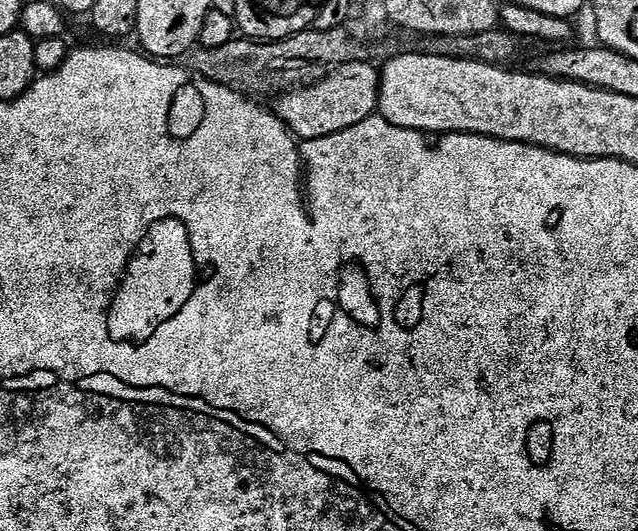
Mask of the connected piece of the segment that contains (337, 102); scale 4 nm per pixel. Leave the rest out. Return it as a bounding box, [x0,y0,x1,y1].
[272,62,379,140]

